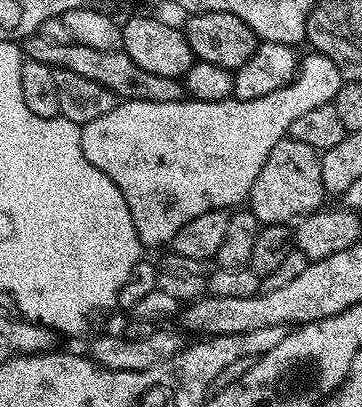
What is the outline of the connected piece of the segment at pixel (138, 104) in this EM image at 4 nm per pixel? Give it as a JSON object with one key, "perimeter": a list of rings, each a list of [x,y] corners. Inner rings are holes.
{"perimeter":[[[308,53],[289,83],[261,99],[221,103],[120,101],[110,113],[81,126],[82,153],[126,197],[141,244],[145,248],[165,246],[186,221],[243,204],[262,165],[266,165],[266,157],[270,157],[270,149],[288,135],[290,125],[302,113],[333,102],[341,82],[338,65],[330,57]]]}

